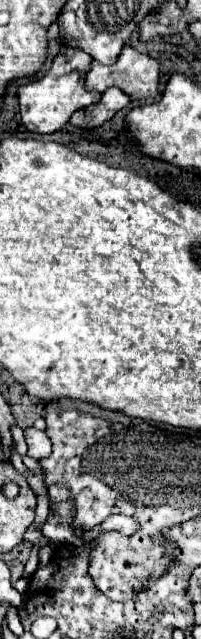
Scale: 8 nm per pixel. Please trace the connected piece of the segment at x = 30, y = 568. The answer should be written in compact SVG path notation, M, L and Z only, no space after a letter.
M36 544L33 545L30 557L27 561L27 563L25 564L25 573L28 574L23 574L23 578L30 578L34 572L37 569L37 552L41 549L41 545L40 544Z

